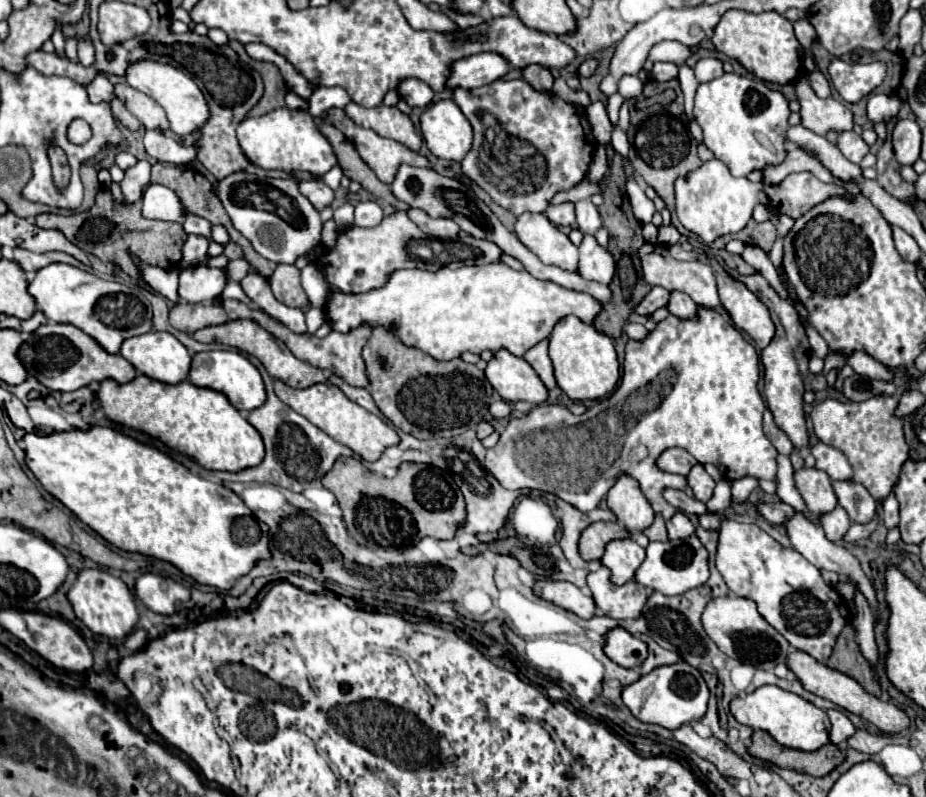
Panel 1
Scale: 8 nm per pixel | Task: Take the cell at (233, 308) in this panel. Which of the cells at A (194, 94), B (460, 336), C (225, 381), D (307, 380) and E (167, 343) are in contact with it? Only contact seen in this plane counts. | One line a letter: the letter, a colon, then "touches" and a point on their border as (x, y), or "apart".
A: apart
B: touches (352, 330)
C: apart
D: touches (281, 342)
E: apart

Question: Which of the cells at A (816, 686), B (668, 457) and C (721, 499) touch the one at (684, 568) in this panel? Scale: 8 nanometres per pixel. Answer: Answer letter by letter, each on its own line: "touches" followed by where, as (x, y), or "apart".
A: apart
B: apart
C: apart

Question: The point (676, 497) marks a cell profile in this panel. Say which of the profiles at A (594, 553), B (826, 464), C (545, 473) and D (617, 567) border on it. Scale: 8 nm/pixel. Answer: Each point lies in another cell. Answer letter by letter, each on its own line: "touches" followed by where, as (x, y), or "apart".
A: apart
B: apart
C: touches (666, 500)
D: apart

